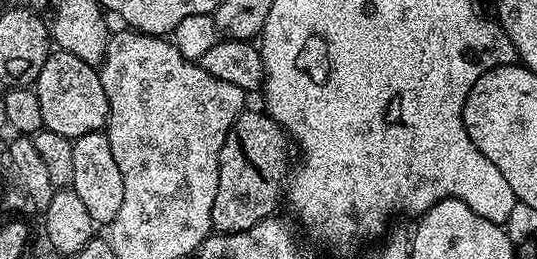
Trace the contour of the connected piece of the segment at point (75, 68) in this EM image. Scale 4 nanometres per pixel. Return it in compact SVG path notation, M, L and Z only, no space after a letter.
M58 49L51 52L50 58L40 67L40 75L33 86L36 99L40 99L40 115L44 128L56 131L56 135L68 138L100 133L110 120L108 95L104 95L101 72L82 59Z

